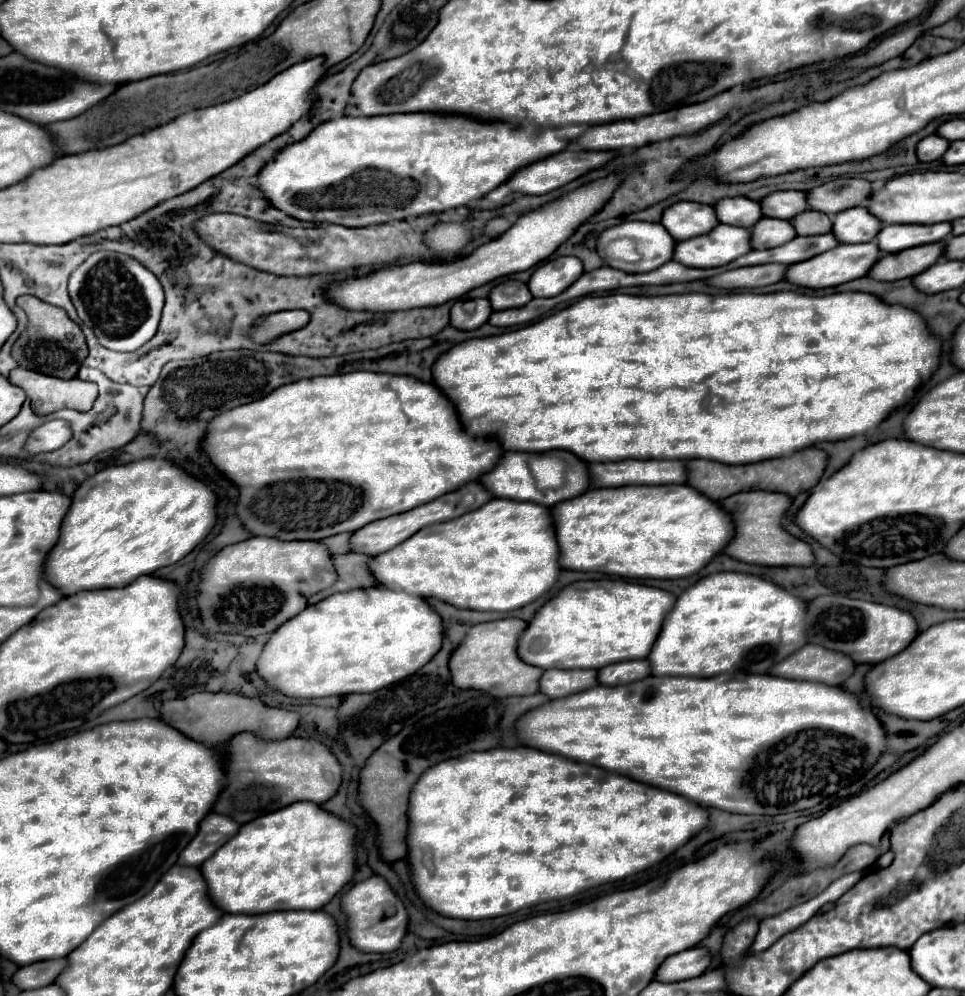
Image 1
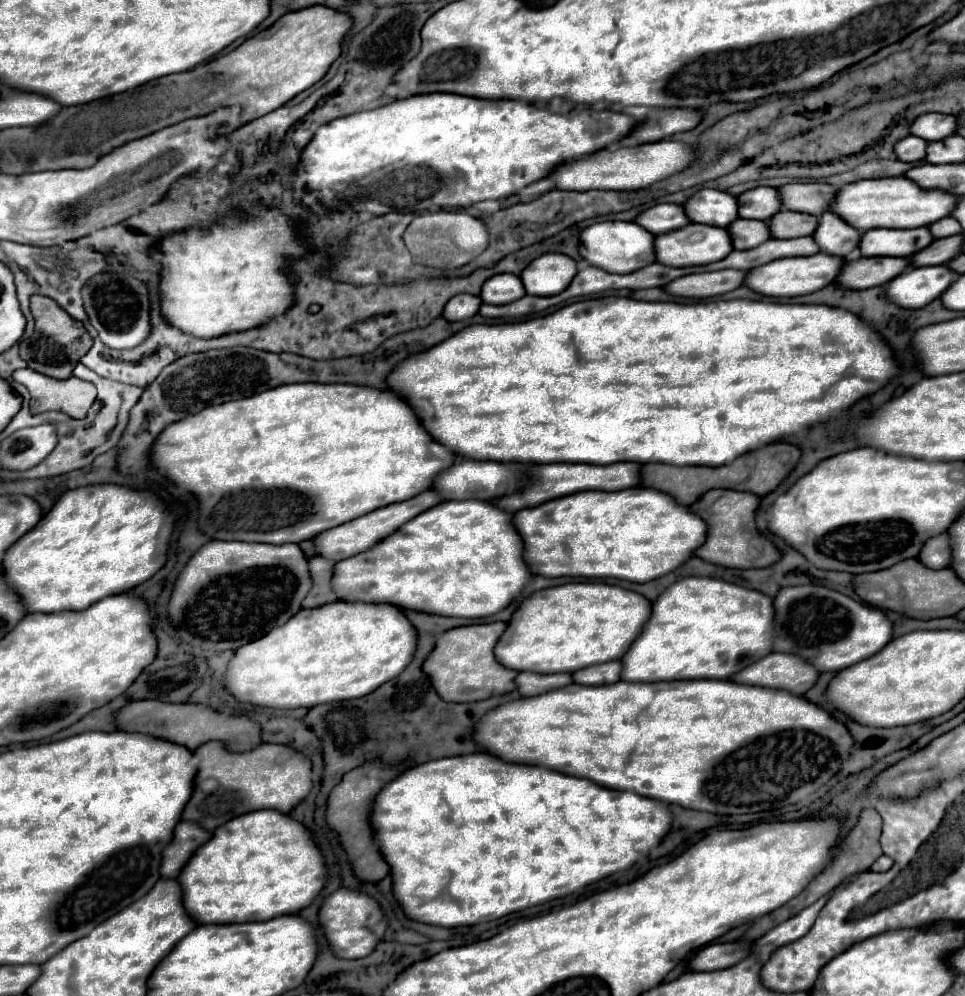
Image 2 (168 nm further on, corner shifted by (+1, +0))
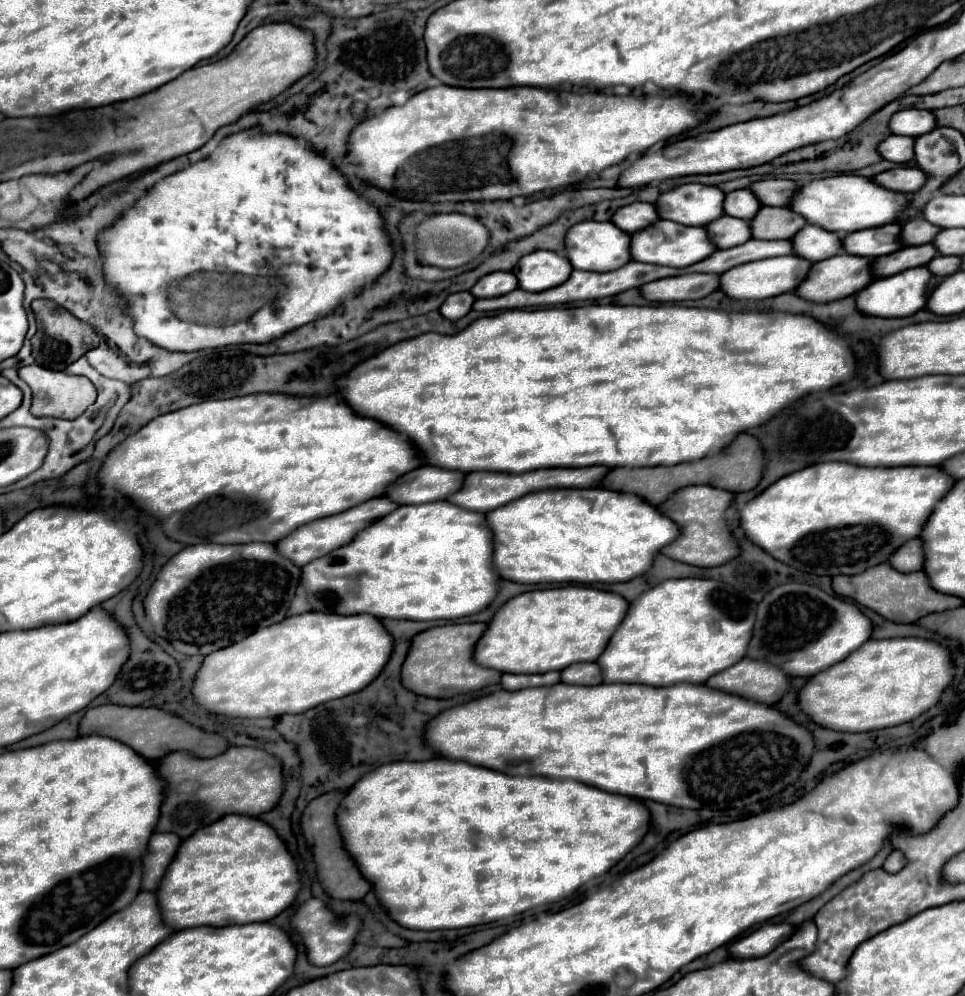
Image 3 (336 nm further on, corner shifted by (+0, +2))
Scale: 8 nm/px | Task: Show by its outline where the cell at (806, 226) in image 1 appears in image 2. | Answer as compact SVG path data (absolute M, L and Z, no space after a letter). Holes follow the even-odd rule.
M782 209L768 221L768 225L774 239L794 239L794 237L812 235L818 227L818 219L814 215Z

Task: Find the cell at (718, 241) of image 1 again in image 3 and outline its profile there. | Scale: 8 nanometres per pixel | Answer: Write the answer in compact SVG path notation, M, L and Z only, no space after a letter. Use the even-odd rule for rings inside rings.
M659 219L659 223L653 223L651 227L645 227L643 231L631 233L631 259L641 261L641 263L689 267L697 261L703 261L713 251L715 251L715 245L711 245L703 227L687 227L687 225Z

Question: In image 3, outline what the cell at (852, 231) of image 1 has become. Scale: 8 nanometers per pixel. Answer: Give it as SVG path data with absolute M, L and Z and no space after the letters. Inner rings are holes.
M807 225L795 239L795 255L803 255L803 259L815 263L819 259L829 259L831 255L837 255L841 251L841 237L837 233L829 233L821 227Z

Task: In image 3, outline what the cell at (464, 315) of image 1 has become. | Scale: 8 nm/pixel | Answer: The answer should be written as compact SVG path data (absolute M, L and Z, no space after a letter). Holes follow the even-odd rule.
M461 291L461 293L449 295L449 297L443 301L443 305L439 307L439 311L441 311L441 315L443 315L445 319L457 321L457 319L465 317L465 315L471 311L473 303L475 303L475 297L473 297L469 291Z

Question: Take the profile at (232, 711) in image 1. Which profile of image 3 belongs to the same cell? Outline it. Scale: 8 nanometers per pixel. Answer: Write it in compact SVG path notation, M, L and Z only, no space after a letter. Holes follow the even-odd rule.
M125 705L93 707L81 719L79 735L85 737L85 735L95 735L95 733L119 739L121 743L135 749L147 761L157 761L163 755L167 755L169 751L187 751L189 755L195 755L195 757L213 757L213 755L219 755L223 749L227 749L227 741L221 735L205 733L185 723L183 719L171 713L165 713L161 709L155 709L155 707L147 707L147 709L145 707L125 707Z

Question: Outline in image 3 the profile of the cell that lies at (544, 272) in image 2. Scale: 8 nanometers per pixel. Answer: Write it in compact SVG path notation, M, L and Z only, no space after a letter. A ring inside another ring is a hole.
M533 251L519 259L513 267L513 275L519 279L519 287L525 291L547 291L567 281L573 267L567 259L555 251Z

